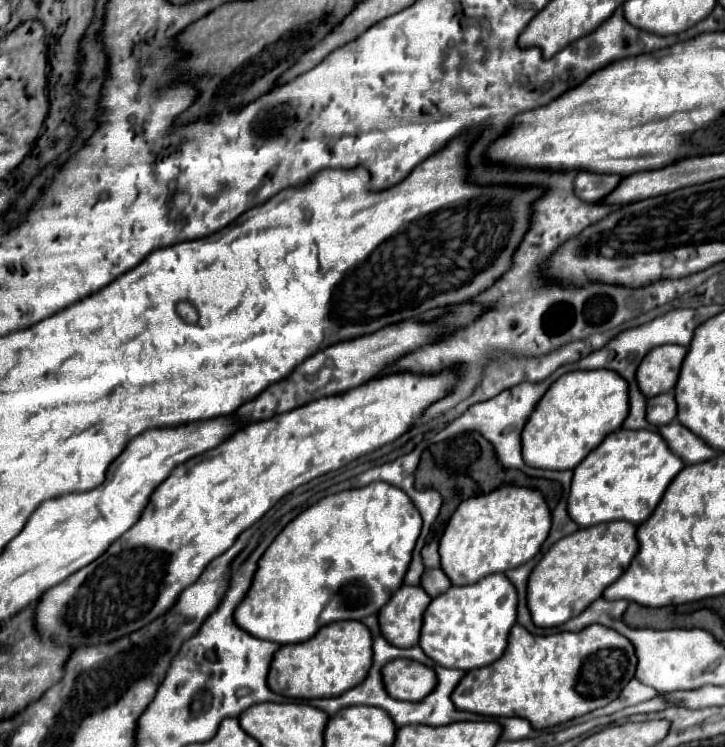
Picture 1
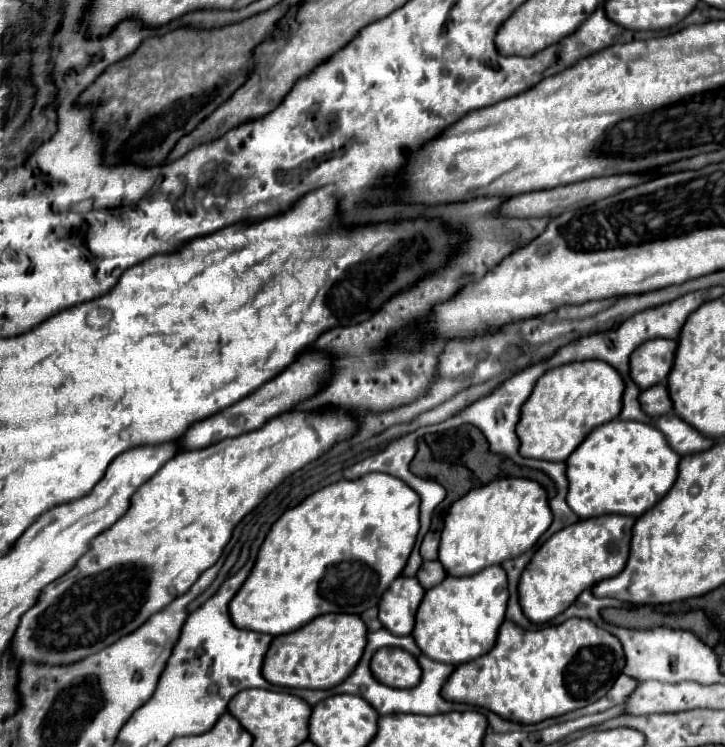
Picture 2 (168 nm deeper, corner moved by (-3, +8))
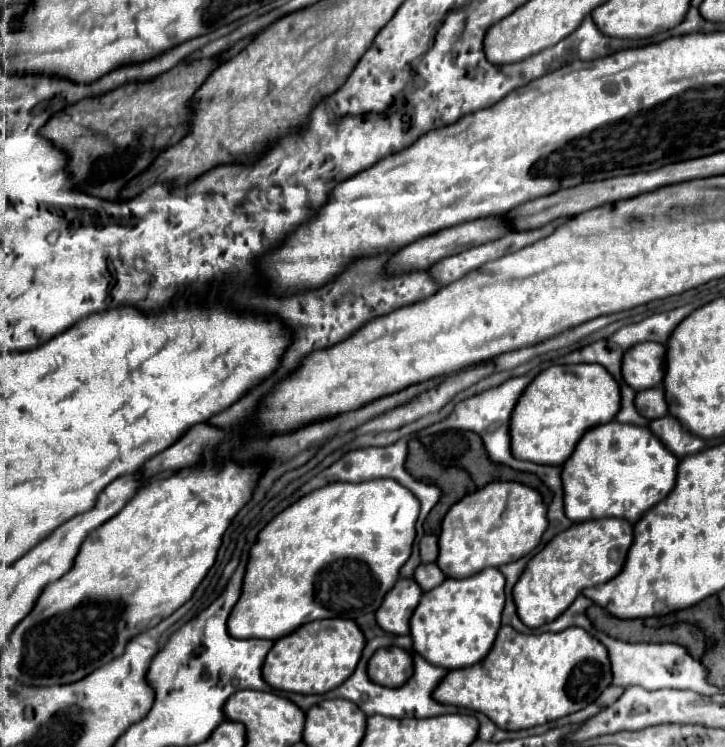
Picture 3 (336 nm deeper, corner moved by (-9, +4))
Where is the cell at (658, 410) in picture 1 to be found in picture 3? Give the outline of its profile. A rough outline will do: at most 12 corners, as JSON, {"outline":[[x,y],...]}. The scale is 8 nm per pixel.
{"outline":[[663,387],[637,393],[635,407],[653,421],[669,413]]}

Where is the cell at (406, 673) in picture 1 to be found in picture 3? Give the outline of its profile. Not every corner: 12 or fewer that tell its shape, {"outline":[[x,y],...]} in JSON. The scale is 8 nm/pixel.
{"outline":[[401,647],[379,649],[369,661],[377,685],[401,687],[413,657]]}

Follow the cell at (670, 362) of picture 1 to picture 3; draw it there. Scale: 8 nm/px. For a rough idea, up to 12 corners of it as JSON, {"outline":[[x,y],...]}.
{"outline":[[657,343],[631,347],[623,379],[635,391],[663,383],[667,349]]}

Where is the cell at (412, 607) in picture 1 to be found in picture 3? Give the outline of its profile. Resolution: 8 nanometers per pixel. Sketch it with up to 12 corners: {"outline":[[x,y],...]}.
{"outline":[[399,579],[377,609],[377,623],[393,635],[409,635],[421,587]]}

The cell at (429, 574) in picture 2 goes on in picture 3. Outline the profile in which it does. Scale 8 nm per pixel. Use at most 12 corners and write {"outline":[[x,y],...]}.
{"outline":[[421,563],[415,581],[423,591],[435,589],[447,577],[435,563]]}

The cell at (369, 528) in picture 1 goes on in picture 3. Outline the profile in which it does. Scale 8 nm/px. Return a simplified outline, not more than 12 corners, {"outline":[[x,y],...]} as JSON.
{"outline":[[331,483],[259,533],[227,621],[275,641],[377,611],[417,497]]}

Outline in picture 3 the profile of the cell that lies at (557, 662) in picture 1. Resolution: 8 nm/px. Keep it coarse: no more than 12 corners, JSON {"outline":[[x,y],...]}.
{"outline":[[505,625],[433,697],[519,731],[611,685],[585,629]]}

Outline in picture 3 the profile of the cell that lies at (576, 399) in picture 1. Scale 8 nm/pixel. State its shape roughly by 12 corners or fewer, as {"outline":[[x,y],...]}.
{"outline":[[553,365],[517,401],[513,457],[563,465],[621,409],[601,365]]}

